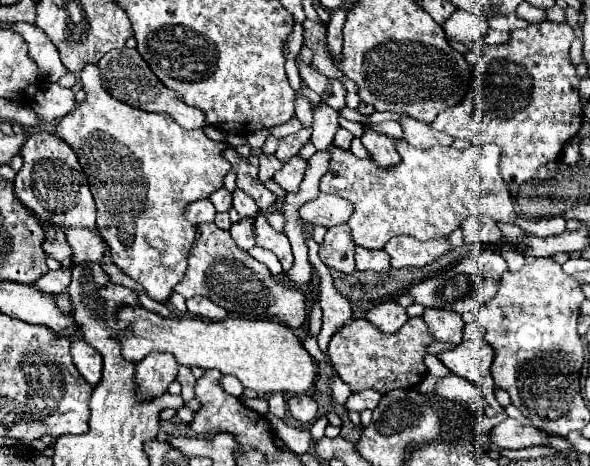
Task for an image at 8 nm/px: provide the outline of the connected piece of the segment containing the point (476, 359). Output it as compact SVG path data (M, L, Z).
M463 341L455 349L441 351L437 357L451 373L473 381L481 389L483 397L491 407L495 407L497 411L503 411L493 395L493 389L495 389L491 379L493 355L495 355L495 349L487 341L479 341L479 343Z

